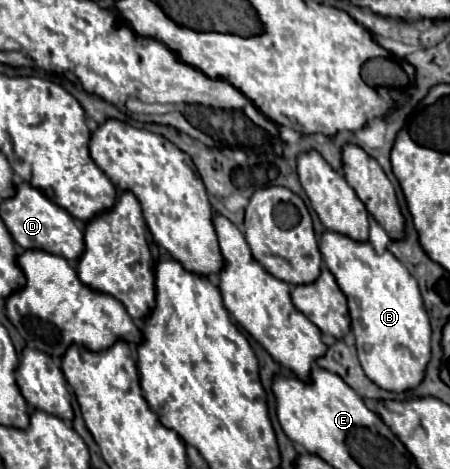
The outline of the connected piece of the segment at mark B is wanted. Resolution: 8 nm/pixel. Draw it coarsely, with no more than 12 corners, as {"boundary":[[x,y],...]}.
{"boundary":[[330,230],[320,258],[348,298],[366,376],[418,386],[432,332],[414,276]]}

